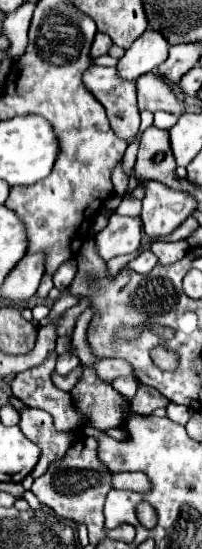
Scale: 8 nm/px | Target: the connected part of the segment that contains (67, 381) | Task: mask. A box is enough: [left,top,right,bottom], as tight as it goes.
[52,369,78,391]

